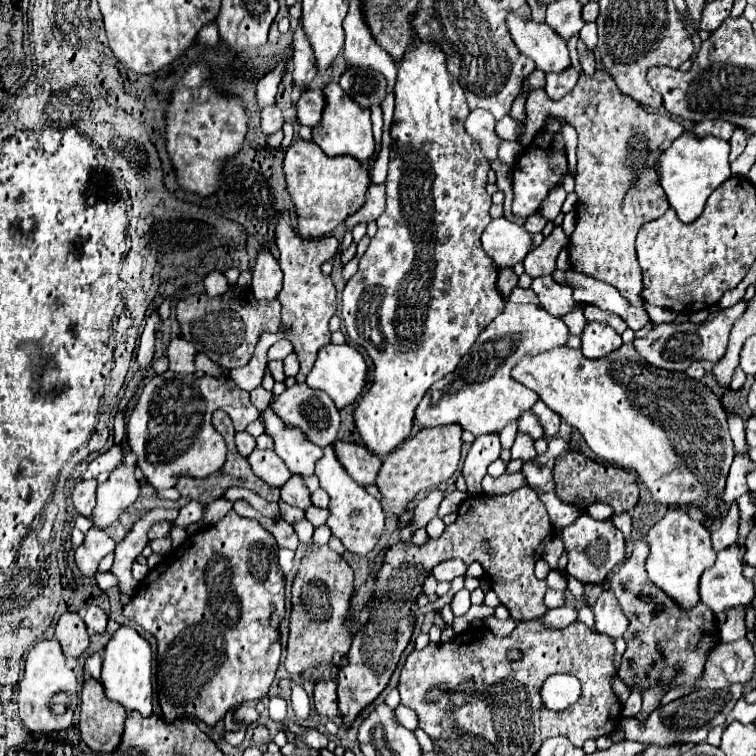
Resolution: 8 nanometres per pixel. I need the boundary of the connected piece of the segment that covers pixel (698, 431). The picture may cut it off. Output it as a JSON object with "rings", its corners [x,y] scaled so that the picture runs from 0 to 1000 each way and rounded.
{"rings":[[[825,454],[817,464],[799,475],[775,475],[765,462],[754,462],[749,456],[735,459],[706,472],[693,472],[677,488],[677,499],[709,517],[730,544],[735,544],[751,562],[762,565],[778,591],[799,612],[828,623],[839,620],[862,652],[865,663],[881,668],[921,668],[931,692],[942,692],[944,681],[950,681],[952,657],[971,607],[971,586],[952,525],[944,522],[931,507],[910,499],[907,493],[860,483],[841,467],[836,454]]]}

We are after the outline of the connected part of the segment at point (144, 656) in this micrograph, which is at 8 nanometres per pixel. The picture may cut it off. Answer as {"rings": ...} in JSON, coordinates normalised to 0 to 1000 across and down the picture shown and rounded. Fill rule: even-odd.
{"rings":[[[161,827],[140,853],[140,866],[135,874],[135,906],[140,922],[156,927],[172,940],[185,940],[190,948],[201,946],[204,938],[204,909],[201,909],[201,856],[198,851],[169,827]]]}

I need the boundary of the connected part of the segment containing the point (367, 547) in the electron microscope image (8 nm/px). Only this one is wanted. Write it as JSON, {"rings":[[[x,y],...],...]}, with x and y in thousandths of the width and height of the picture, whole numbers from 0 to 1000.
{"rings":[[[434,589],[429,594],[429,604],[418,612],[418,628],[423,634],[423,644],[437,655],[437,687],[431,689],[431,694],[439,700],[439,708],[444,708],[460,729],[487,734],[497,724],[508,702],[508,676],[503,663],[466,636],[460,623],[455,623],[452,612],[444,607],[442,589]]]}

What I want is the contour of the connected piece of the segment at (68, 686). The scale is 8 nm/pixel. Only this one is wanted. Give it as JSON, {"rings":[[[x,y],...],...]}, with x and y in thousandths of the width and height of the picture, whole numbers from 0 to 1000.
{"rings":[[[58,845],[50,848],[42,861],[34,869],[34,880],[32,880],[32,898],[24,903],[24,946],[32,954],[32,959],[40,967],[79,967],[79,964],[90,964],[95,959],[95,946],[98,938],[103,933],[103,901],[101,901],[101,890],[95,885],[87,882],[87,872],[82,864],[82,856],[74,845]]]}

